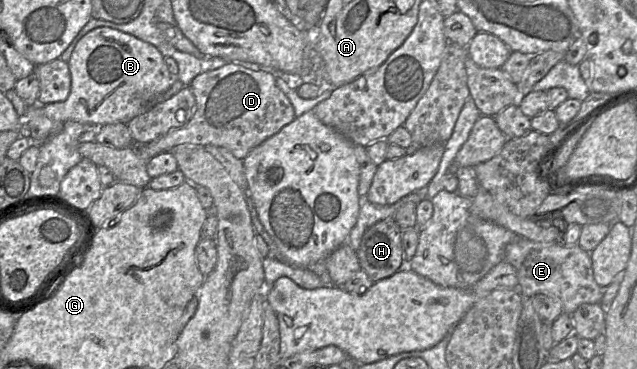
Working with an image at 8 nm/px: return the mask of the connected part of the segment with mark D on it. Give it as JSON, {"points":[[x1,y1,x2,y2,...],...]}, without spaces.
{"points":[[227,62,222,67,203,71,189,86,196,100,196,111,192,119,152,142,134,143,131,146,145,161,186,144,224,147,243,160,252,149,296,118,294,108,278,88,275,76,245,68,236,62]]}

